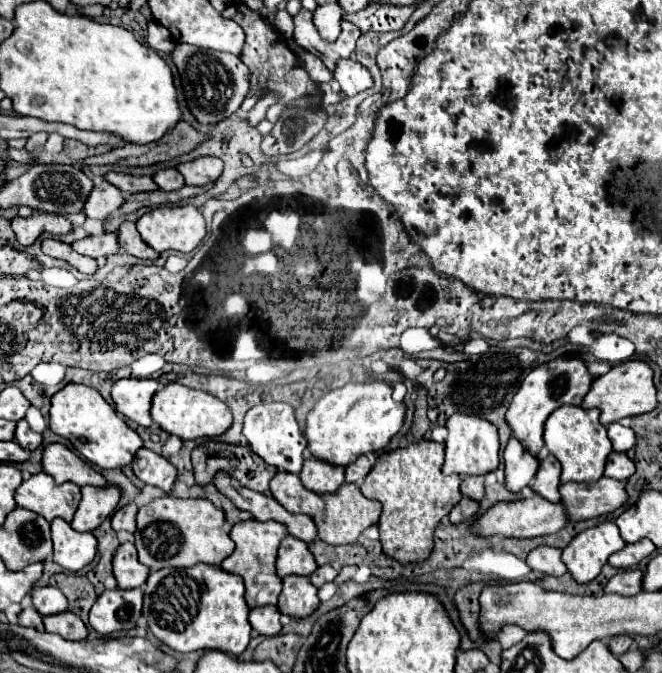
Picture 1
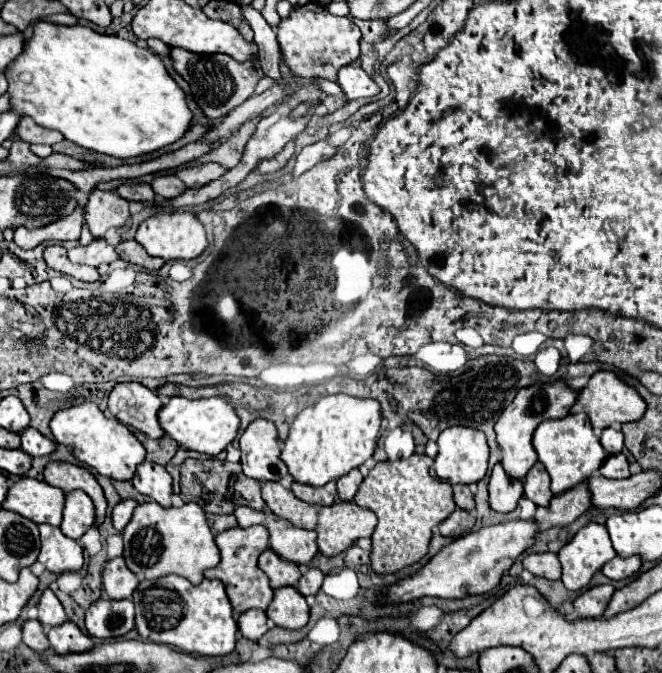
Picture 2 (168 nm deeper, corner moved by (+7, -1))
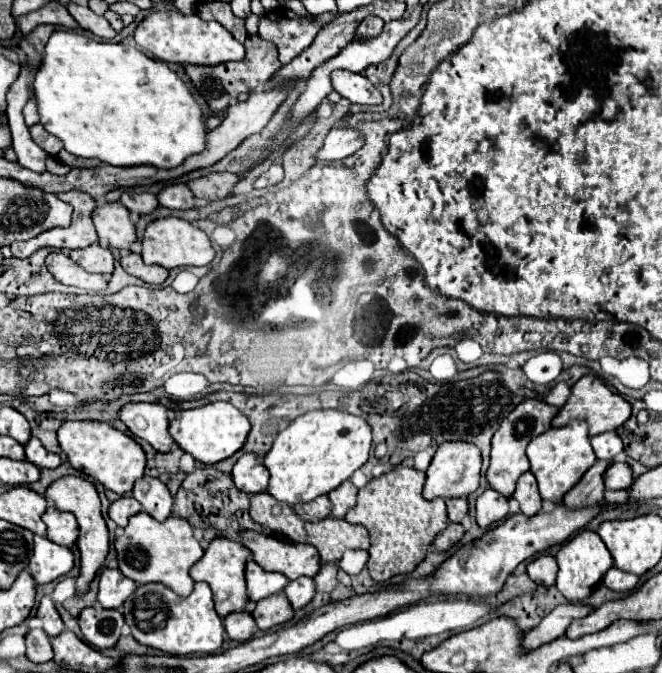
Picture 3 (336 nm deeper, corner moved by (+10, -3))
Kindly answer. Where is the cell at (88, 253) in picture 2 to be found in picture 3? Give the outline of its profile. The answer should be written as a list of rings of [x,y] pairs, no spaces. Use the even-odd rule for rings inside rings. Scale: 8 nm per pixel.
[[[98,242],[84,248],[84,250],[72,250],[70,252],[70,258],[82,266],[86,272],[98,272],[98,274],[104,274],[104,272],[112,272],[114,270],[114,256],[108,248],[102,248]]]

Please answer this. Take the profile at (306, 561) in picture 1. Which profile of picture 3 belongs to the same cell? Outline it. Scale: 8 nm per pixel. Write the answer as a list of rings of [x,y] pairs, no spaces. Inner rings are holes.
[[[248,560],[246,586],[248,586],[248,596],[252,602],[258,602],[266,596],[282,592],[286,588],[286,584],[290,584],[290,580],[286,576],[282,576],[280,572],[266,572],[260,564],[256,564],[254,560]]]

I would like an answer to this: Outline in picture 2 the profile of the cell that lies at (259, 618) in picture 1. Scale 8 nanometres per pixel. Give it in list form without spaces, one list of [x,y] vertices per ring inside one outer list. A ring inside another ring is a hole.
[[[247,610],[237,618],[239,632],[249,640],[259,640],[267,632],[267,614],[263,610]]]

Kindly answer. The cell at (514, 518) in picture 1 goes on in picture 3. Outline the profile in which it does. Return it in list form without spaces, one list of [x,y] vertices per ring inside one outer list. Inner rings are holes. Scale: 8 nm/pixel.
[[[596,462],[584,476],[582,480],[562,498],[562,506],[570,510],[584,508],[588,504],[598,504],[604,498],[604,480],[602,474],[610,466],[610,462]]]

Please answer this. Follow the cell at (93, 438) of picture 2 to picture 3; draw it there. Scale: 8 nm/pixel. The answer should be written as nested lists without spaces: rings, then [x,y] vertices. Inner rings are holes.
[[[66,420],[58,428],[58,442],[60,442],[62,452],[68,456],[68,462],[76,470],[92,476],[96,482],[104,484],[108,490],[112,490],[116,494],[130,492],[134,486],[134,480],[144,474],[146,456],[144,456],[144,450],[140,448],[140,444],[134,442],[132,436],[112,428],[106,422],[98,422],[98,420],[70,422],[70,420]]]

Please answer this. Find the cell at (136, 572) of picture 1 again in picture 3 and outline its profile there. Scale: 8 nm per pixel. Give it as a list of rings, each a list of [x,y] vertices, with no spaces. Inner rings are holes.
[[[104,568],[100,574],[100,588],[98,588],[98,602],[104,608],[120,608],[124,600],[134,592],[136,584],[122,576],[118,568]]]

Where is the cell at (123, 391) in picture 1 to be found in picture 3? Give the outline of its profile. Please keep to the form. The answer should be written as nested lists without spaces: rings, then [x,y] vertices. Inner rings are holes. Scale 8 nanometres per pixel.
[[[128,402],[120,408],[118,418],[134,436],[152,444],[158,452],[170,452],[174,440],[168,434],[166,406],[150,402]]]

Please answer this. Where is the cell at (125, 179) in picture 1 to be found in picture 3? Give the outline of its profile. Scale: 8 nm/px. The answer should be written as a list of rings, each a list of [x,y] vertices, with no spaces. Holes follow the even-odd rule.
[[[126,190],[120,196],[120,202],[130,212],[136,212],[136,214],[150,214],[158,206],[158,200],[156,200],[154,194],[150,194],[150,192],[132,192],[132,190]]]

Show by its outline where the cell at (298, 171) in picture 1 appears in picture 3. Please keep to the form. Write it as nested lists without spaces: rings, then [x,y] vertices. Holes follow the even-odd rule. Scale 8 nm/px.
[[[332,128],[324,140],[324,146],[316,152],[316,162],[332,162],[332,160],[344,160],[346,156],[352,156],[356,150],[360,150],[364,144],[362,136],[352,128]]]

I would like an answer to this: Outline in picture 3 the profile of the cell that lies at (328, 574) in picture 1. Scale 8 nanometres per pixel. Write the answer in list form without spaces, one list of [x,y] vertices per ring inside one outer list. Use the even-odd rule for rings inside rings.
[[[302,576],[302,578],[298,578],[298,580],[292,580],[292,582],[284,588],[284,594],[286,594],[286,598],[290,600],[290,604],[292,604],[294,610],[306,606],[306,604],[312,600],[314,592],[316,592],[316,584],[314,584],[312,578],[306,578],[306,576]]]

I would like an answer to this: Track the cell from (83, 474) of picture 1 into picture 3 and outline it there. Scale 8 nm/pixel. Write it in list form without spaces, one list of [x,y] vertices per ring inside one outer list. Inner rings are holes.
[[[64,476],[62,480],[56,480],[54,484],[48,486],[46,490],[46,498],[50,498],[58,510],[68,510],[76,516],[78,526],[80,526],[80,536],[78,536],[78,548],[80,548],[80,576],[76,580],[76,590],[84,592],[88,588],[88,584],[92,582],[94,574],[100,570],[100,566],[104,564],[104,558],[108,554],[110,542],[108,542],[108,530],[106,530],[106,522],[102,518],[100,512],[100,498],[98,492],[94,488],[94,484],[90,484],[88,480],[80,478],[80,476]]]

